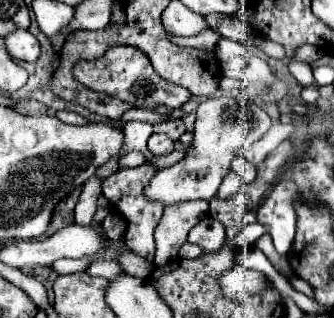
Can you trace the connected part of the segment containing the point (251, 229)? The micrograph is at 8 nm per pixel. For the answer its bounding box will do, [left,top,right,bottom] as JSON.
[234,222,266,246]

